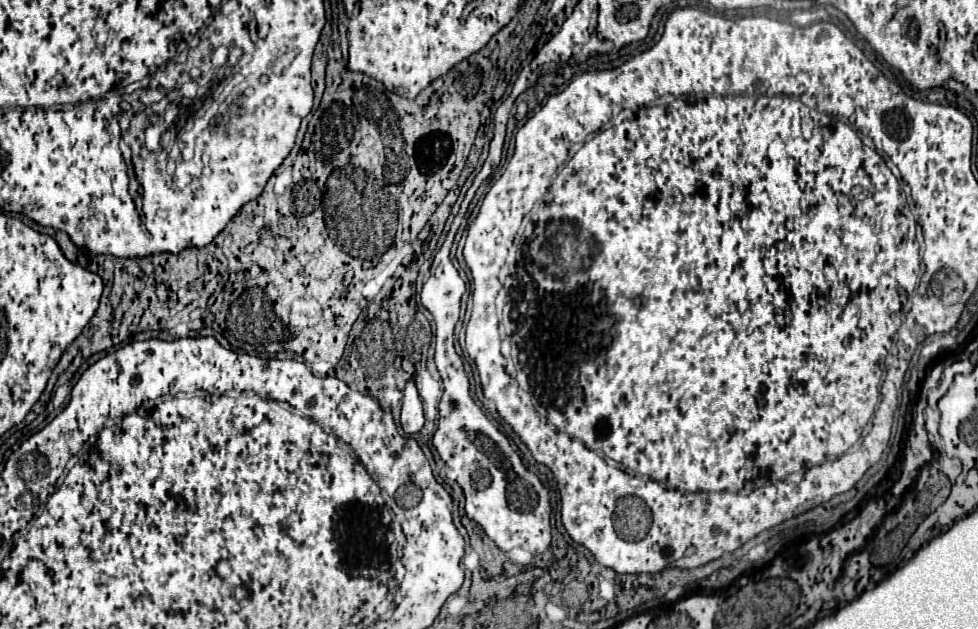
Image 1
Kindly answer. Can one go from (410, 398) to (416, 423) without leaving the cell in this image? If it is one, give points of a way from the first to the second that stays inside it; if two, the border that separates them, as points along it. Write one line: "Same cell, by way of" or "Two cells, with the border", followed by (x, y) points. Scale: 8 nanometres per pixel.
Same cell, by way of (412, 411)

